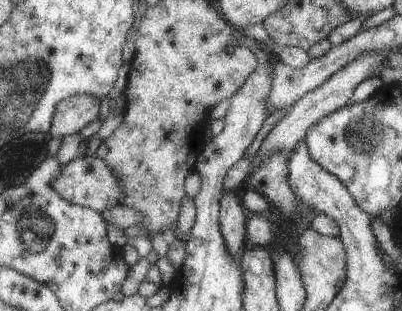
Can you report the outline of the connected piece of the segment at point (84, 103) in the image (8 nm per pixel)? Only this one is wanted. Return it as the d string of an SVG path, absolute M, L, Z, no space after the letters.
M90 94L67 97L58 104L48 137L61 137L78 133L92 123L100 113L100 98Z

